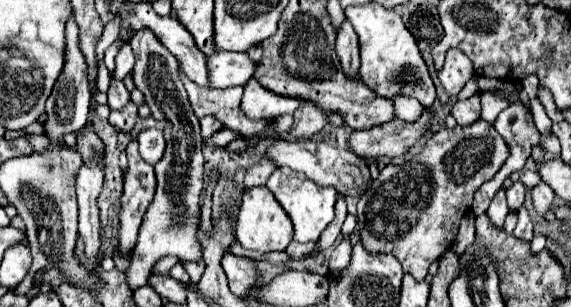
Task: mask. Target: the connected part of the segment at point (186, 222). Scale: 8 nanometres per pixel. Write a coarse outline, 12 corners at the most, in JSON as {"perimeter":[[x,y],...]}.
{"perimeter":[[148,30],[132,78],[164,126],[156,196],[126,272],[202,260],[204,158],[178,62]]}

